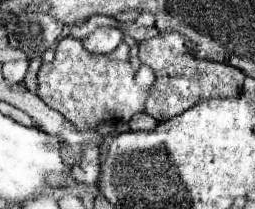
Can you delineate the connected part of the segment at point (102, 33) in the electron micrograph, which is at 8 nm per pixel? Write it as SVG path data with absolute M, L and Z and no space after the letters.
M97 27L83 39L83 47L89 53L111 53L121 43L123 33L115 27Z

